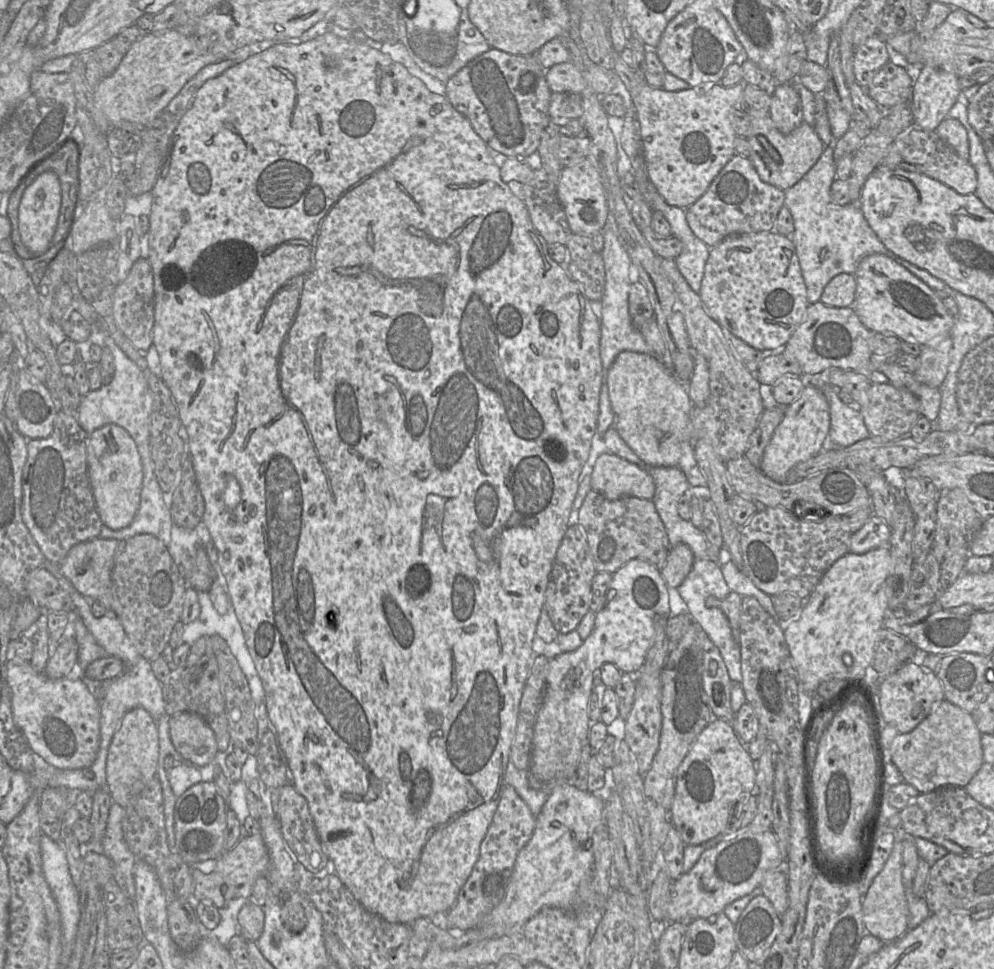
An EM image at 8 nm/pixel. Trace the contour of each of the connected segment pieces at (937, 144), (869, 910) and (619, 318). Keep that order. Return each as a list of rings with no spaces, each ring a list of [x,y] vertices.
[[[912,125],[897,136],[889,146],[879,166],[924,174],[961,195],[975,193],[977,188],[976,171],[970,162],[959,157],[935,131],[924,130],[915,125]]]
[[[896,829],[893,850],[883,869],[873,879],[869,890],[862,898],[863,923],[867,934],[884,941],[893,942],[907,933],[909,908],[902,877],[902,854],[904,834]]]
[[[610,211],[606,224],[602,229],[604,247],[601,252],[605,268],[605,291],[601,299],[602,313],[600,322],[600,357],[602,362],[602,387],[600,391],[599,417],[597,430],[604,436],[605,432],[614,426],[615,416],[611,407],[607,385],[608,371],[616,356],[622,351],[633,351],[653,355],[650,346],[632,323],[628,310],[628,296],[631,287],[630,266],[631,260],[627,251],[619,240],[618,228],[614,216]]]

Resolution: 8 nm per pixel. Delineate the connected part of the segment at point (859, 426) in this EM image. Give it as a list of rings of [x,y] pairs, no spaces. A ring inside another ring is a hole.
[[[828,371],[816,375],[801,375],[805,385],[819,389],[829,404],[830,429],[828,442],[834,447],[847,447],[868,438],[869,432],[857,406],[844,404],[838,397],[837,388],[828,382]]]

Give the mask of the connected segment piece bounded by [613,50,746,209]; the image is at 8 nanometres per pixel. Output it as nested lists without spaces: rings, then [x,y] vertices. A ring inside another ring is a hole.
[[[613,50],[613,70],[624,83],[634,104],[650,181],[668,205],[687,209],[706,192],[715,177],[736,154],[734,141],[737,135],[731,124],[731,112],[735,109],[740,110],[738,103],[742,98],[746,82],[741,80],[734,86],[725,87],[720,80],[680,91],[666,91],[663,88],[651,87],[645,80],[636,76],[621,59],[620,53],[615,50]]]

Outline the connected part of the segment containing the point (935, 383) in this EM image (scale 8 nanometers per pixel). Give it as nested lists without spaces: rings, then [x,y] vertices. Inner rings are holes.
[[[951,335],[934,338],[921,346],[918,356],[920,365],[913,373],[916,379],[930,387],[939,388],[947,374],[951,348]]]

